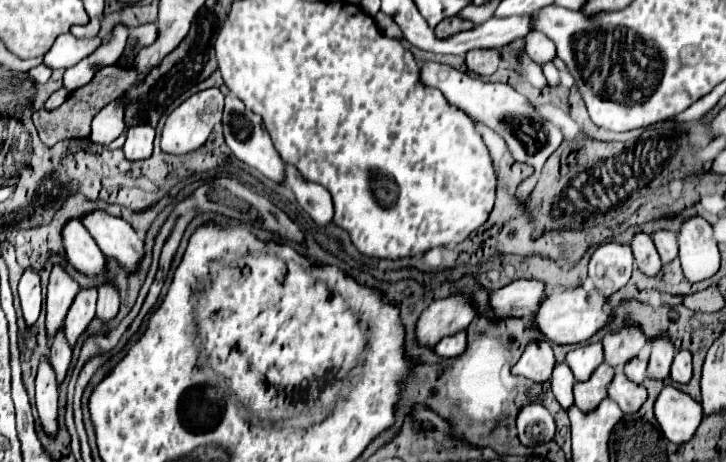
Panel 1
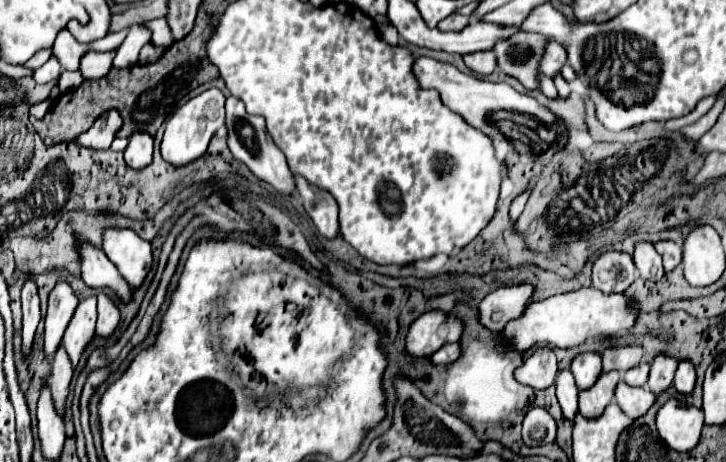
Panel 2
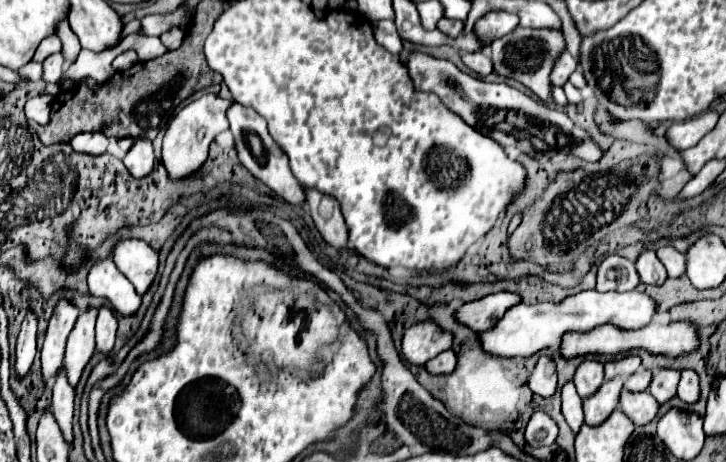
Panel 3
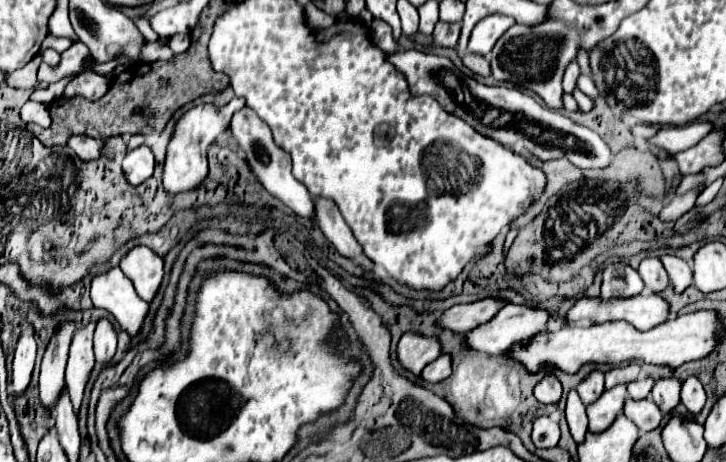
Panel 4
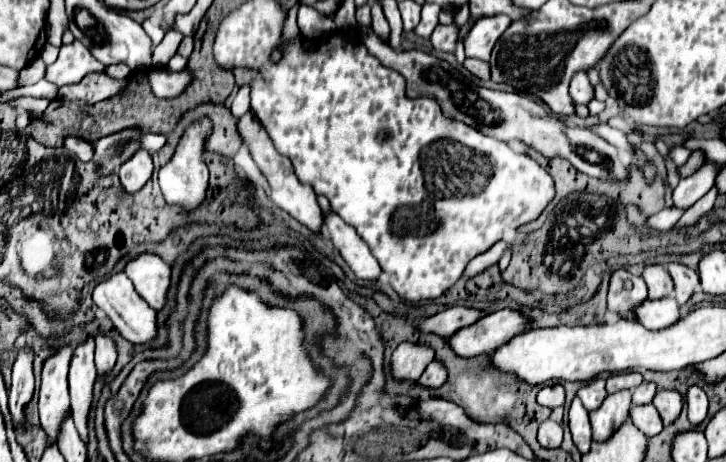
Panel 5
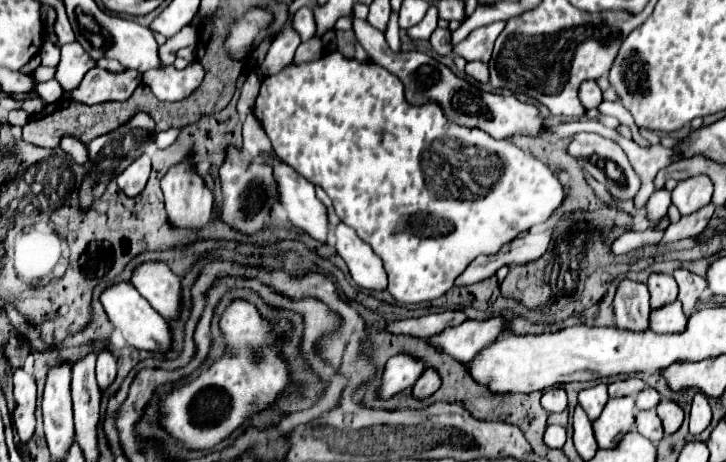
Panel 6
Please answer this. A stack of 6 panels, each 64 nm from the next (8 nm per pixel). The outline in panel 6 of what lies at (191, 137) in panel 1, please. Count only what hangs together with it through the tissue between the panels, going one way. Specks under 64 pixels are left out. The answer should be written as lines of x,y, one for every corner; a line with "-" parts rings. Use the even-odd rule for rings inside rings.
190,158
172,166
166,172
166,176
160,178
160,188
164,192
168,220
176,228
202,228
208,222
210,212
212,212
212,192
208,190
204,178
198,174
198,170

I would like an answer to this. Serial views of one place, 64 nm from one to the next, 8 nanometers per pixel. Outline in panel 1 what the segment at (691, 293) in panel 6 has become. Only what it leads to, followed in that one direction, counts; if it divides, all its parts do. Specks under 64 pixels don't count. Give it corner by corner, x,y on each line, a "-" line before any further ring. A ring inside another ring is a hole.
670,230
652,232
652,240
654,240
654,246
656,246
662,262
670,262
678,256
678,242
676,242
674,232
670,232

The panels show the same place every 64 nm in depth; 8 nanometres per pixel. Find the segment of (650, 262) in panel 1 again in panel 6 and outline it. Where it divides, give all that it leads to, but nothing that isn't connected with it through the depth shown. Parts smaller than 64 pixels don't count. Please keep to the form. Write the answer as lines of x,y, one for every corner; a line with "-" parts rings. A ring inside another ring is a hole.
652,272
648,276
648,290
650,290
650,306
660,308
668,302
674,302
678,298
678,284
670,274

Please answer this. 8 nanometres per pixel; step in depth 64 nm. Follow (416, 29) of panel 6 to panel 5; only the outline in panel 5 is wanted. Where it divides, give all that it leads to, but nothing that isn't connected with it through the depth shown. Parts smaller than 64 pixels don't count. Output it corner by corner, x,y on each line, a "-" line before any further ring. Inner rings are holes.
424,3
421,11
421,19
418,26
416,26
416,34
422,38
430,38
432,30
438,25
438,17
441,7
435,3

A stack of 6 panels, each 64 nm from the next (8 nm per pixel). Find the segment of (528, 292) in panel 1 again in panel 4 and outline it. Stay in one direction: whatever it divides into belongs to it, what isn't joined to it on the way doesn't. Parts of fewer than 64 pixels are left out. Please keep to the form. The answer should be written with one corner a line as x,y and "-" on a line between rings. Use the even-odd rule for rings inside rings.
484,298
472,304
458,304
452,306
450,310
446,310
438,324
450,328
452,332
470,332
480,324
486,324
488,320
492,320
492,316
496,316
496,312
500,312
500,308
504,308
508,304
508,300
502,298

